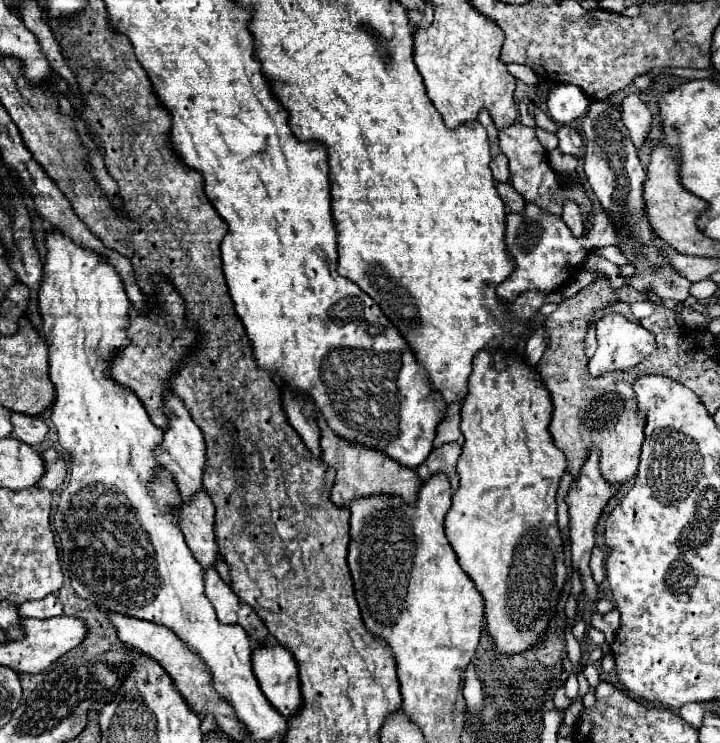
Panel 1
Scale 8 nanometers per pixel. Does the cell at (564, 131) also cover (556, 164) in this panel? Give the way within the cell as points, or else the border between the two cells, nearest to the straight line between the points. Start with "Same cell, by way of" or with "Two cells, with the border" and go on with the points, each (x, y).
Two cells, with the border (558, 147), (561, 149), (561, 152), (564, 152), (565, 154), (570, 154), (571, 156), (574, 156), (575, 158), (579, 159)

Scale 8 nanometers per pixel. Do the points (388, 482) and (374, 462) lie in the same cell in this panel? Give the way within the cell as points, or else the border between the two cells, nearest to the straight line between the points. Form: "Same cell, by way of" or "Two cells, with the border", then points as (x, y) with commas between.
Same cell, by way of (382, 472)

